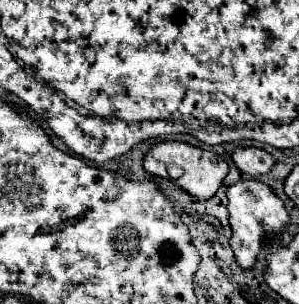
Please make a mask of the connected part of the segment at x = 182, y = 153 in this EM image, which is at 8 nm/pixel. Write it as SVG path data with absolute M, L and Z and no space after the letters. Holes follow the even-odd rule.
M165 141L165 143L157 143L149 149L149 153L145 155L145 171L149 175L155 175L155 177L161 177L161 179L171 179L177 187L181 187L183 191L191 193L193 197L197 199L209 199L211 195L217 193L219 185L223 183L225 175L229 173L229 167L227 163L223 161L223 157L211 153L211 151L205 151L201 147L193 147L189 143L181 143L181 141ZM169 163L175 163L183 169L183 175L179 179L171 179L169 173L167 173L167 165Z

